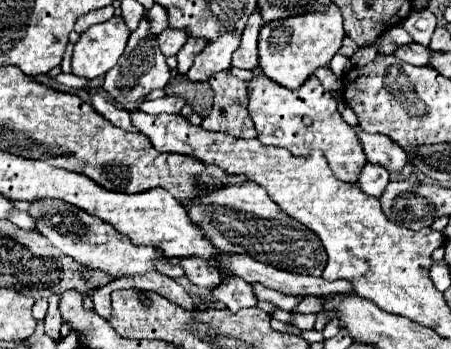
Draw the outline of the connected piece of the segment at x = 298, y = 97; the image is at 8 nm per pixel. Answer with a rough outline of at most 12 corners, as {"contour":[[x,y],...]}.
{"contour":[[253,70],[257,140],[293,156],[321,150],[343,182],[367,162],[331,92]]}

